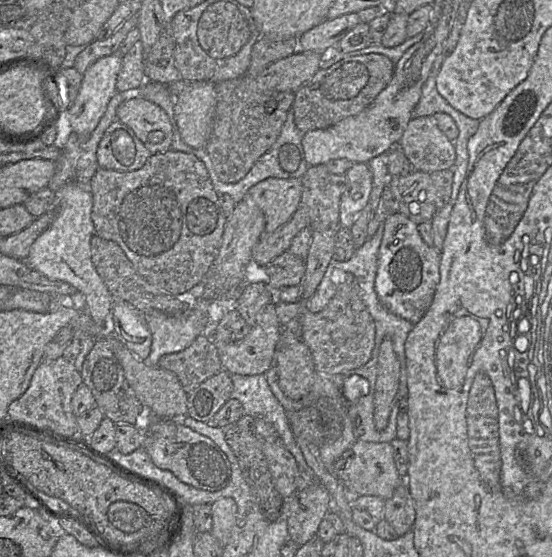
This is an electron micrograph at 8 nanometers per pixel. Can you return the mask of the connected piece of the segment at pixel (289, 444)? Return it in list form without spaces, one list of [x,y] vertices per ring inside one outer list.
[[[232,374],[231,379],[231,398],[240,401],[244,414],[271,423],[277,432],[278,440],[294,456],[298,470],[312,470],[297,444],[289,424],[288,413],[272,393],[266,375]]]

